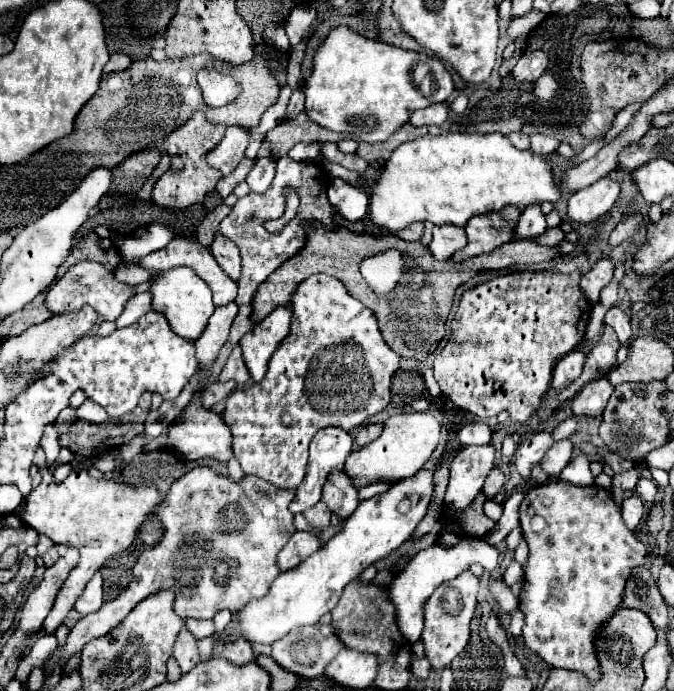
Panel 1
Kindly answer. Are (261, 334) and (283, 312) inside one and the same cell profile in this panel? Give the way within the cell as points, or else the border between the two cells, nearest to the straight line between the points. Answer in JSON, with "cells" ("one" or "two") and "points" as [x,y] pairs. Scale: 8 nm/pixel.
{"cells":"one","points":[[269,336]]}

